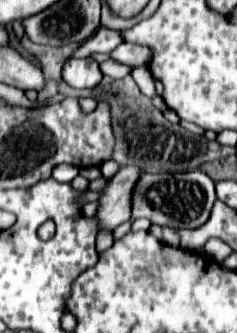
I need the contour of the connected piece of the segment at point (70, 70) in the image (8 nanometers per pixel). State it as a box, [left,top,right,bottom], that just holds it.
[62,57,102,89]

